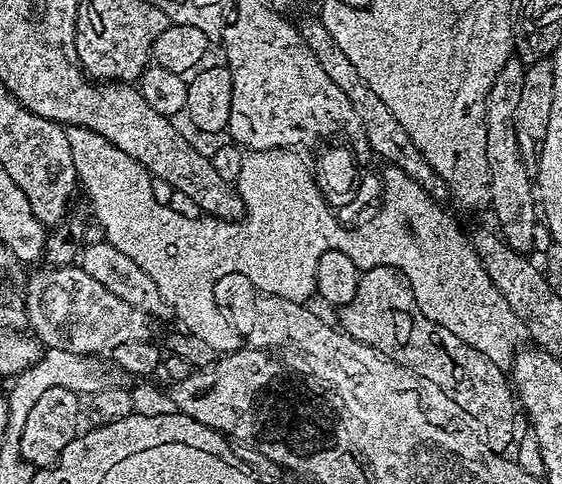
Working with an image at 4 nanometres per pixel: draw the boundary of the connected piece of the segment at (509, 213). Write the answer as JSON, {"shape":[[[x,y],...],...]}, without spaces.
{"shape":[[[511,56],[504,68],[500,68],[496,80],[492,80],[492,88],[486,101],[486,131],[490,169],[488,206],[494,209],[494,214],[502,225],[502,241],[507,242],[516,252],[529,255],[534,246],[534,237],[538,234],[538,226],[540,230],[540,214],[536,209],[536,186],[532,181],[532,170],[521,154],[520,141],[516,134],[516,106],[522,95],[525,70],[526,66],[517,57]]]}

